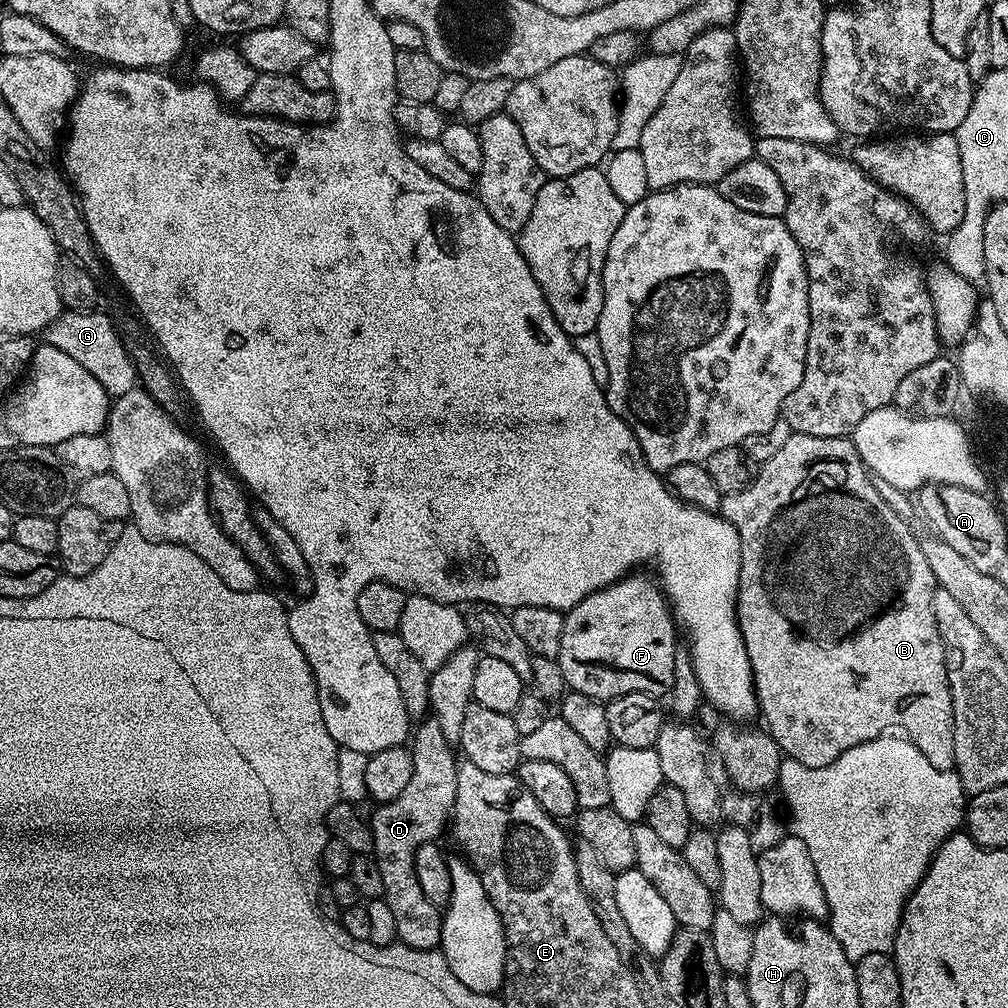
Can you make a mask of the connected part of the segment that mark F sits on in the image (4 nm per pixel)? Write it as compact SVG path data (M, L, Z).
M629 574L617 584L606 586L569 608L562 626L562 650L558 657L564 683L571 691L607 702L635 692L660 698L671 693L674 686L674 658L678 651L678 625L671 607L657 581L651 575Z

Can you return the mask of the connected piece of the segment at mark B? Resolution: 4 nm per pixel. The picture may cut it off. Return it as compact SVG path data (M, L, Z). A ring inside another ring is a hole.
M793 432L790 438L786 438L782 450L774 454L774 458L759 465L750 486L746 486L740 492L721 495L719 515L729 520L740 535L736 621L740 627L742 642L746 642L746 658L750 658L759 715L764 715L763 723L766 730L778 742L781 753L787 759L802 762L802 766L830 766L830 762L834 762L834 758L838 758L846 750L885 735L884 724L889 724L892 727L889 729L903 734L914 746L918 746L918 750L922 750L922 754L926 754L926 758L933 766L938 766L938 770L953 771L956 755L952 688L948 685L944 643L938 634L932 609L932 599L938 585L930 570L930 562L926 562L926 554L922 554L918 536L908 529L909 521L894 514L894 510L886 504L882 494L878 494L875 483L870 479L870 473L861 462L851 439L842 436L818 438L814 434Z

